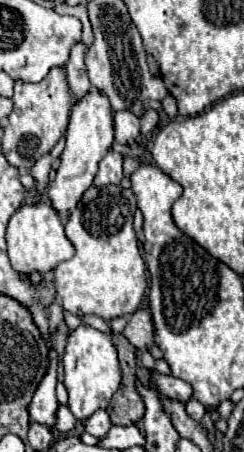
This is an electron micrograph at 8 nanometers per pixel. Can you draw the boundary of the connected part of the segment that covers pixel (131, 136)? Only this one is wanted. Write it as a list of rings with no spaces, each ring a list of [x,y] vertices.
[[[130,111],[114,113],[114,135],[120,145],[134,145],[136,137],[140,135],[138,117],[130,115]]]

